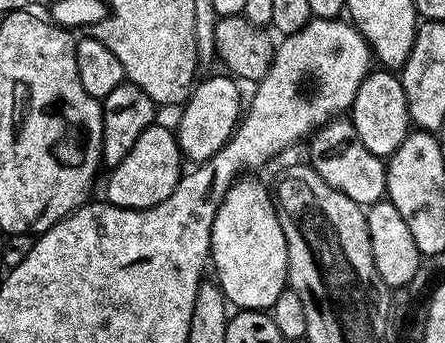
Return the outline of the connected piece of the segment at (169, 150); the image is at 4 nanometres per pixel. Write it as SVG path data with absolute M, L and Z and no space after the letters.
M160 124L148 125L146 131L142 131L142 135L138 135L130 152L122 160L115 162L114 168L116 170L108 177L108 194L106 194L108 204L117 205L123 209L149 209L165 201L175 191L176 184L180 182L182 176L180 145L176 142L175 132L169 126L167 129L166 126Z

